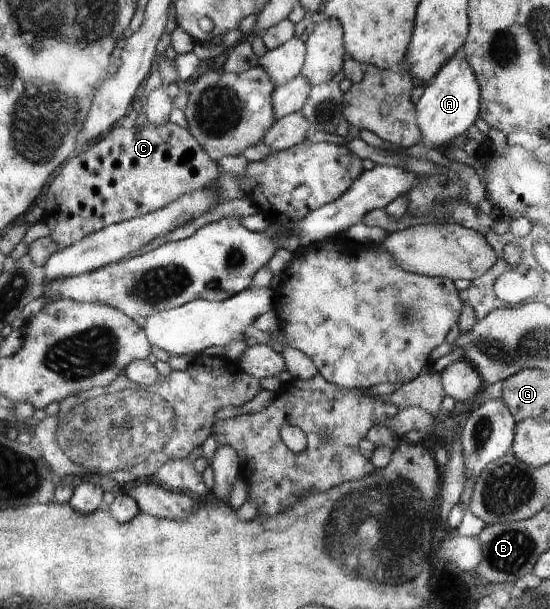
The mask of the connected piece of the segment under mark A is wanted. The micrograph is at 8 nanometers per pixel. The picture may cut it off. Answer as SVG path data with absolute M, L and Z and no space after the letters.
M460 51L442 66L416 104L424 144L442 151L452 144L456 134L465 135L468 128L479 120L480 99L479 82L468 58Z

